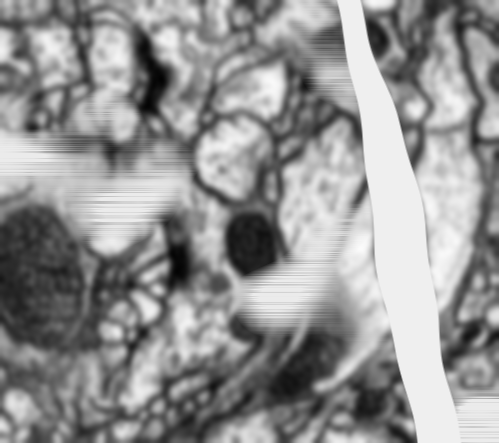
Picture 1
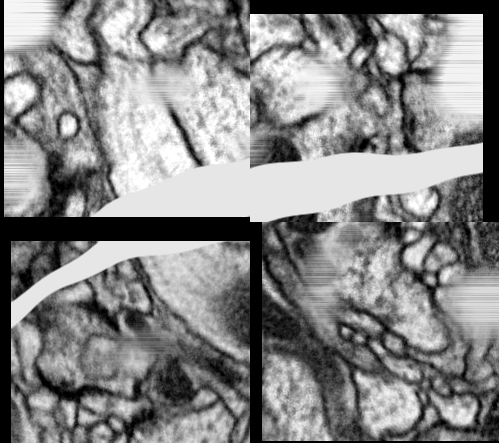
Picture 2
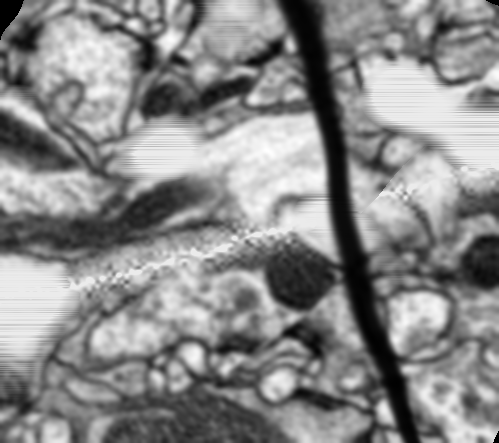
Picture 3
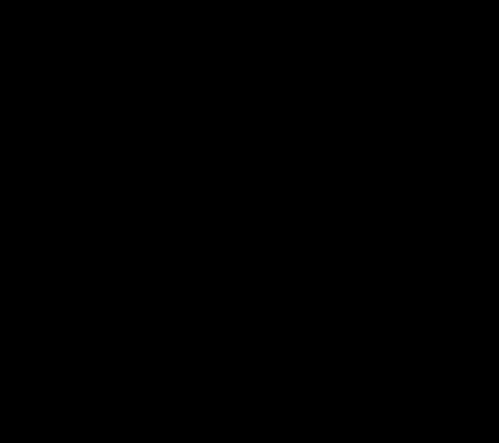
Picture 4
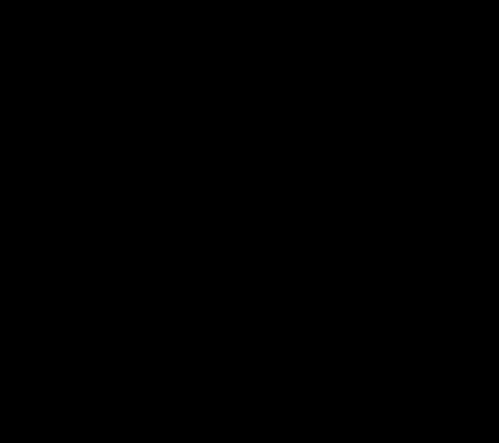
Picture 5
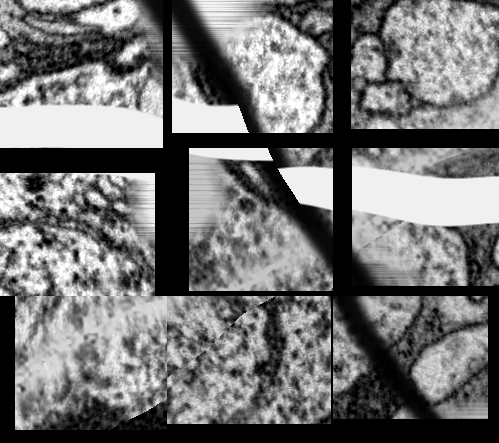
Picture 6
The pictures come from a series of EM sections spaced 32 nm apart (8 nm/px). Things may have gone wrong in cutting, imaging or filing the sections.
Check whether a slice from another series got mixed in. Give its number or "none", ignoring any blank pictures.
6

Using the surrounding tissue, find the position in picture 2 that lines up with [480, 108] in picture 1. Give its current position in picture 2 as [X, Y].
[87, 29]

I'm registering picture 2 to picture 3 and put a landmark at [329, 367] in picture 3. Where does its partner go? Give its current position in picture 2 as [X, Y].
[374, 128]

